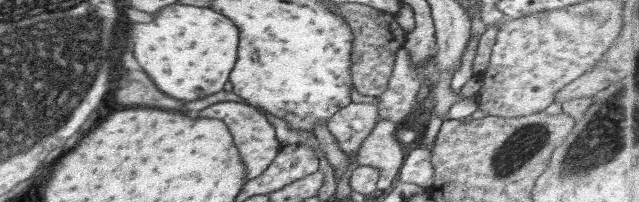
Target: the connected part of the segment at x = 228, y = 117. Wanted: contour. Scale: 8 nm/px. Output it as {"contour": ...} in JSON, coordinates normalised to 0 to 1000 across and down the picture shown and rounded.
{"contour":[[[368,500],[338,510],[338,520],[326,530],[326,540],[316,540],[313,579],[344,589],[360,629],[360,649],[363,649],[363,668],[369,688],[366,713],[372,723],[379,802],[385,812],[385,876],[382,876],[385,896],[404,876],[432,787],[435,752],[443,728],[432,683],[432,649],[426,609],[412,564],[407,564],[402,535],[385,510]]]}

